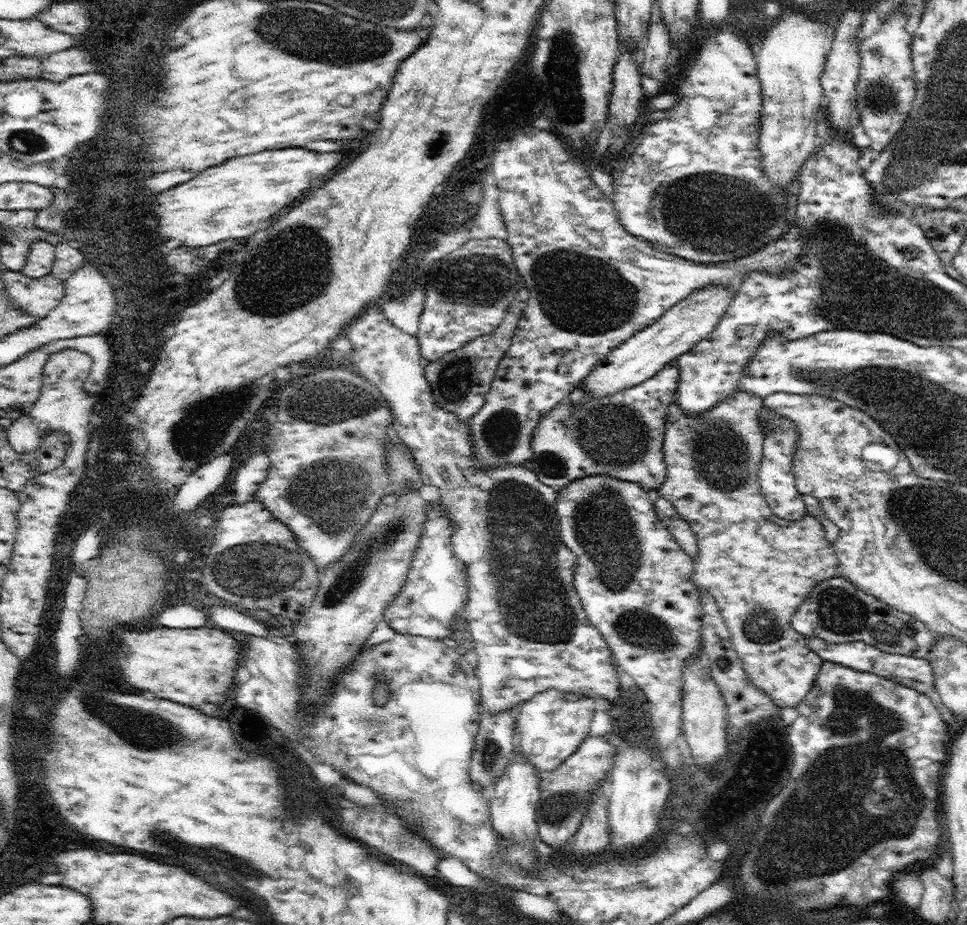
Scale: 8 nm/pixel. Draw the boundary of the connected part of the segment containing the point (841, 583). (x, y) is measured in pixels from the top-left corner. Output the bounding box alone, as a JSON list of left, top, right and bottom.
[791,576,937,658]

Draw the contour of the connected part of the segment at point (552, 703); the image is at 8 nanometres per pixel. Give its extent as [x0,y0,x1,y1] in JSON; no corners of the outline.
[515,690,595,774]

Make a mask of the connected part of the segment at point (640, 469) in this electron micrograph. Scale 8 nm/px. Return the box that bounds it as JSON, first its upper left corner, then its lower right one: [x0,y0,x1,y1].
[527,364,679,492]

